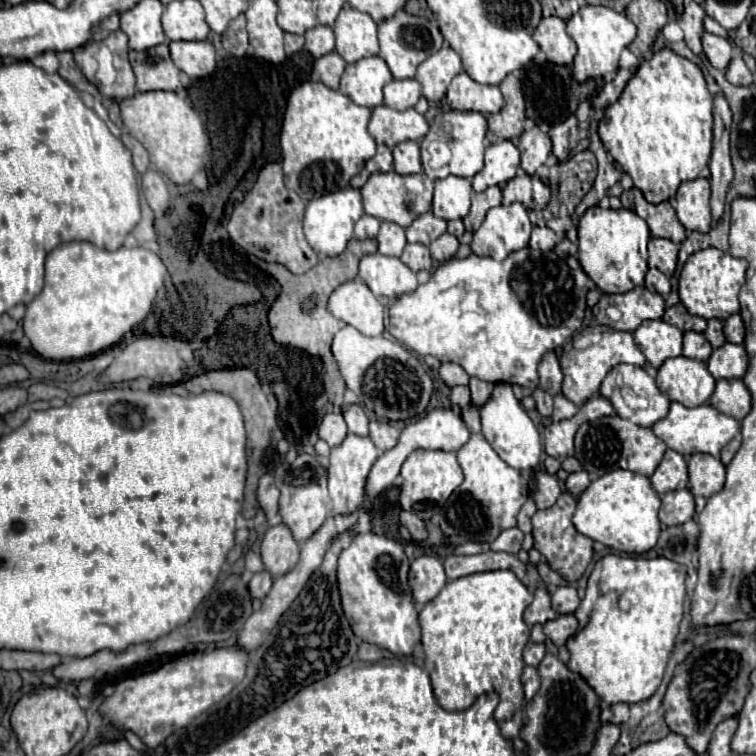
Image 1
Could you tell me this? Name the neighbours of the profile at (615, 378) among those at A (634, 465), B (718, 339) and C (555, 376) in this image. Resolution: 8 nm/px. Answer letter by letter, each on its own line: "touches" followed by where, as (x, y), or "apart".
A: touches (632, 421)
B: apart
C: apart

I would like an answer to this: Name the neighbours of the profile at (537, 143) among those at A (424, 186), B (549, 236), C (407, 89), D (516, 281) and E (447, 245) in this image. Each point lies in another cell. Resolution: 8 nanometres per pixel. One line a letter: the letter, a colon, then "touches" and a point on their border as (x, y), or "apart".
A: apart
B: apart
C: apart
D: apart
E: apart

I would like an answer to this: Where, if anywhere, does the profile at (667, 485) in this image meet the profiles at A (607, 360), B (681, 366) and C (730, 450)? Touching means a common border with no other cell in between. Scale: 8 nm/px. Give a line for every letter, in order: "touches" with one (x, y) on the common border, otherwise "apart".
A: apart
B: apart
C: apart

